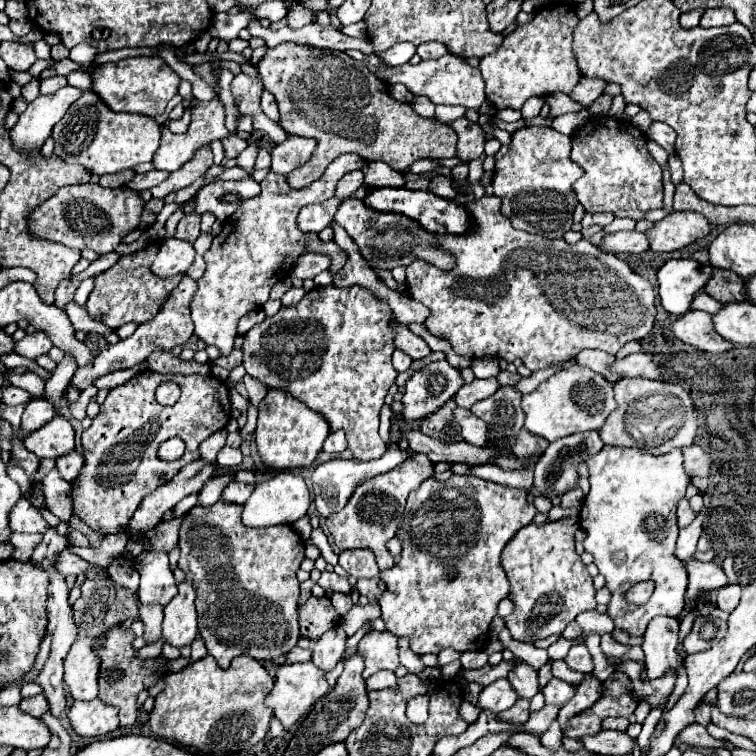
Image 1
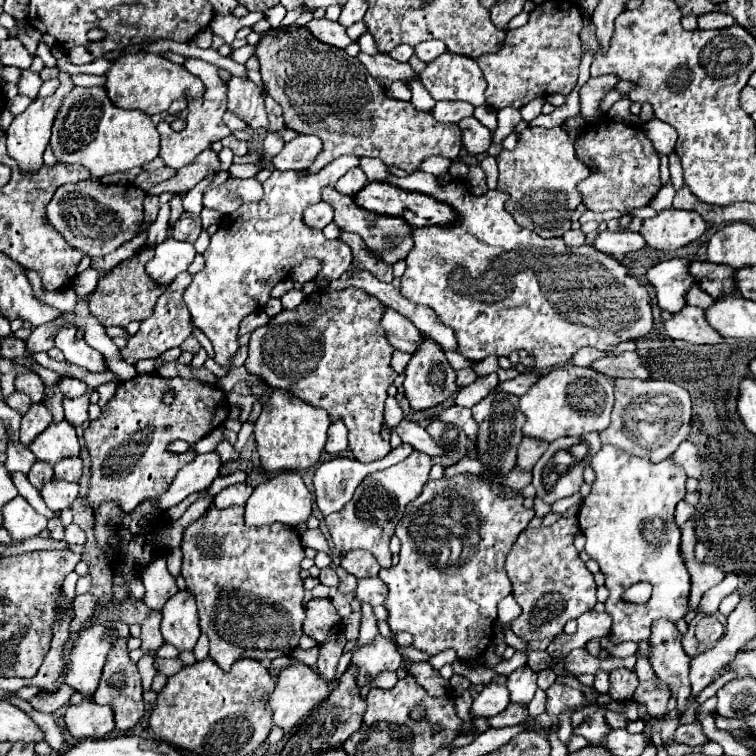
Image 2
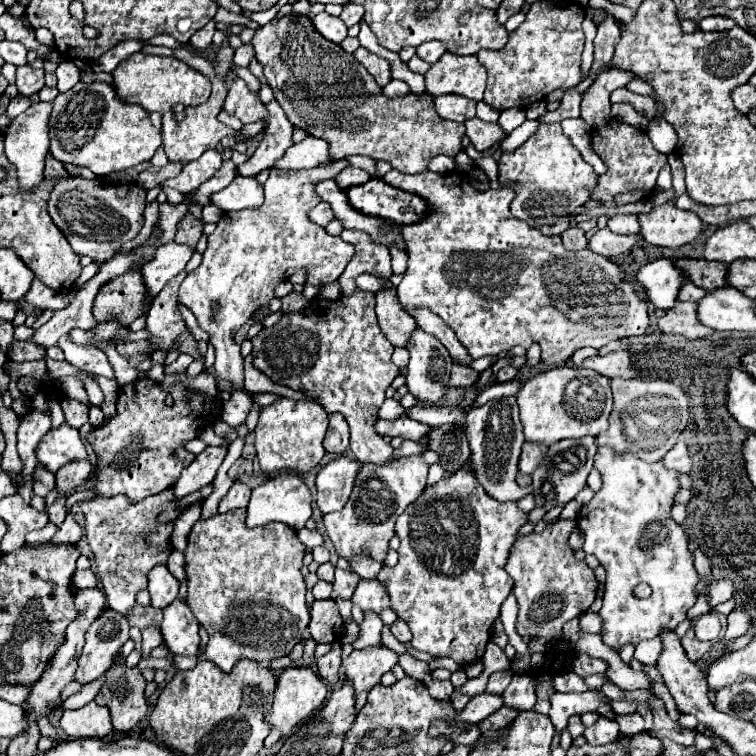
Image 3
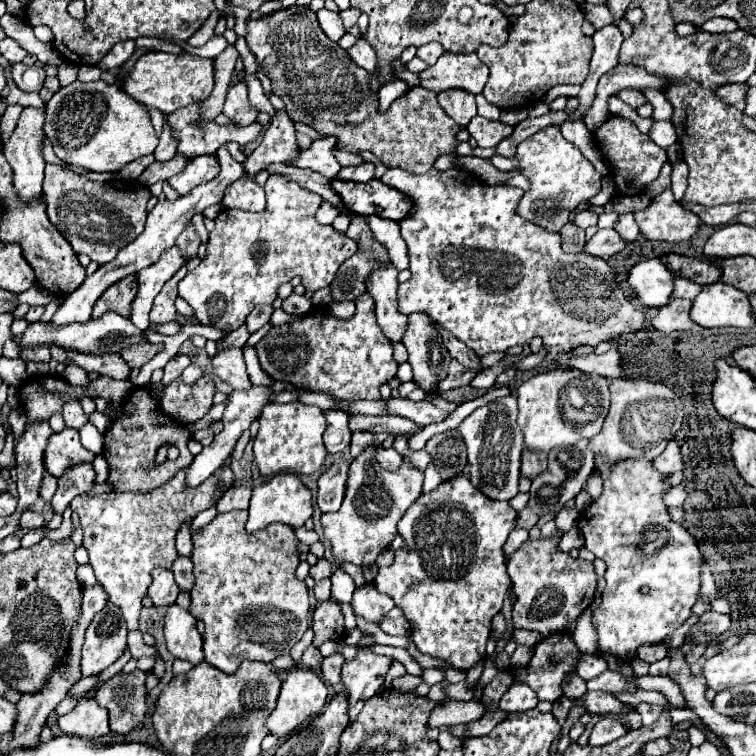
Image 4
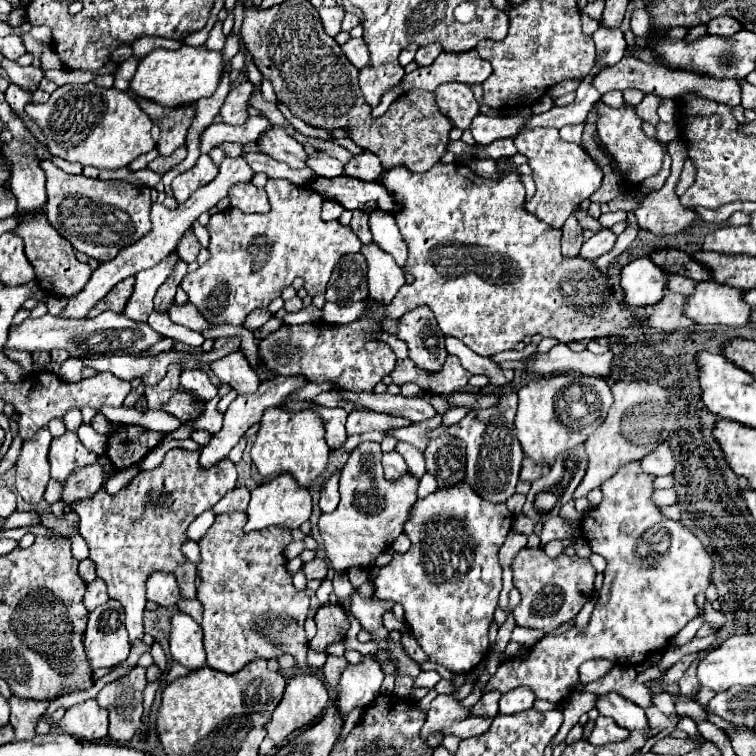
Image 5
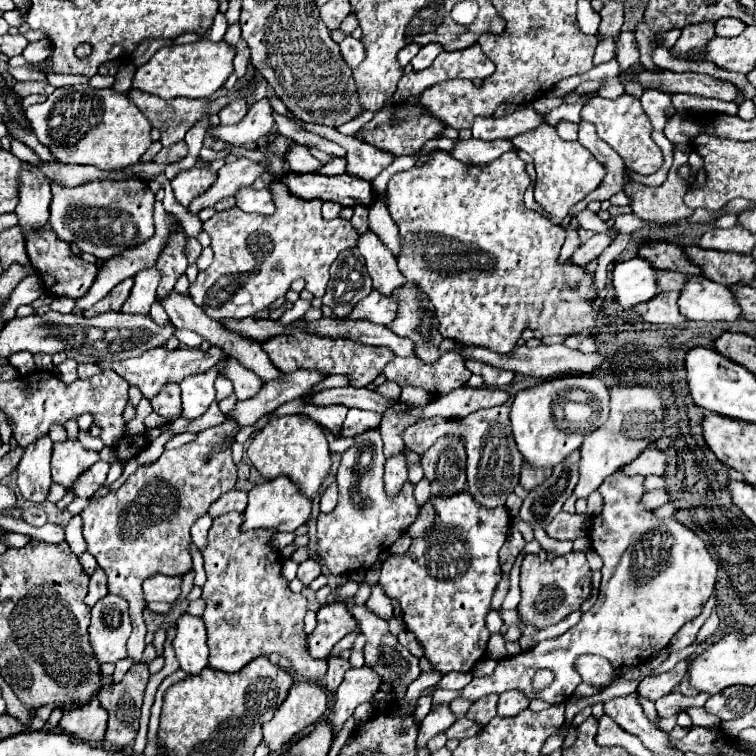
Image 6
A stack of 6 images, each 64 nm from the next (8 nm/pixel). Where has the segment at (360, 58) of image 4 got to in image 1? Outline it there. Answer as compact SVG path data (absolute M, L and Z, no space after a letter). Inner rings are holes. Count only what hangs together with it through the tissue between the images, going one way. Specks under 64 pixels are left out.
M450 52L436 58L436 60L424 60L418 66L402 64L400 68L388 68L388 64L380 64L380 56L376 56L376 54L366 56L364 64L366 64L368 70L372 70L372 74L378 80L384 80L388 86L392 86L396 82L402 82L412 94L424 94L434 104L460 104L460 106L478 110L486 102L484 80L480 76L480 70L470 66L464 58L460 58L456 54L450 54Z

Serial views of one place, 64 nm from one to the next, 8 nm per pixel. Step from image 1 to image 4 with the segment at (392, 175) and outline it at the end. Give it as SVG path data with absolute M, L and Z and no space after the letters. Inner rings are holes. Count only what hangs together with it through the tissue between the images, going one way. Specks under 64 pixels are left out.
M332 148L332 154L336 156L336 160L342 164L342 166L356 166L362 162L362 158L358 154L352 154L352 152L346 152L342 148Z

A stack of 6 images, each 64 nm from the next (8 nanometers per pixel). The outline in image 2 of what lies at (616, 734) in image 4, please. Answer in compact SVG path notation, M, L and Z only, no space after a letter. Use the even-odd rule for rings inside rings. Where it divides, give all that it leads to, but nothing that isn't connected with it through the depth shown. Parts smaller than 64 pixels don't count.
M596 712L596 714L590 714L590 716L574 730L574 734L584 736L584 738L588 740L588 744L592 744L592 746L600 746L600 744L604 742L604 738L608 736L610 730L612 730L612 728L606 724L604 714L602 714L602 712Z

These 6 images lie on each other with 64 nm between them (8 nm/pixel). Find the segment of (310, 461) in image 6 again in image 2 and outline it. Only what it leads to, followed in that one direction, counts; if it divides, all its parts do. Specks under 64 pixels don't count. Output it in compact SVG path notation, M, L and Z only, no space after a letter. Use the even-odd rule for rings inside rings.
M274 392L262 404L262 414L254 424L254 438L262 470L282 472L282 470L306 470L316 466L324 450L328 426L330 416L324 412L324 408L312 408L312 404L304 404L304 400L292 394Z

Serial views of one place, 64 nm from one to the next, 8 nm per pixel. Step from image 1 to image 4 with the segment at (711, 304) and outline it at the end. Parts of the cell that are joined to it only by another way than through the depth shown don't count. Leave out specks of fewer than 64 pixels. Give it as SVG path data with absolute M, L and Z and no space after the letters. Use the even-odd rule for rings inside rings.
M676 278L674 280L674 292L672 296L674 298L688 298L688 300L694 300L696 298L696 292L700 292L702 286L698 286L696 282L688 280L688 278Z

